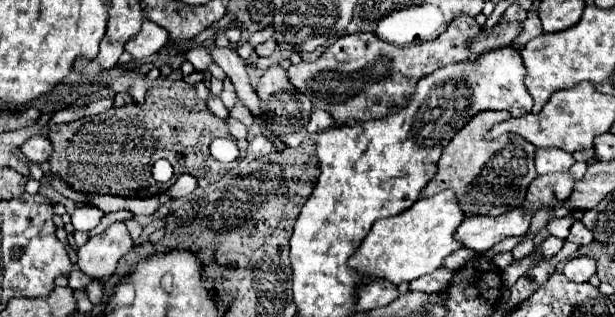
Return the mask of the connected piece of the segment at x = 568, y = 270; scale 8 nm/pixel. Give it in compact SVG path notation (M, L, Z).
M577 256L565 262L563 274L571 280L571 282L587 282L593 274L595 274L597 262L591 256Z

